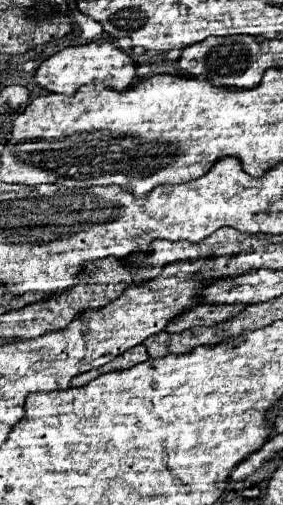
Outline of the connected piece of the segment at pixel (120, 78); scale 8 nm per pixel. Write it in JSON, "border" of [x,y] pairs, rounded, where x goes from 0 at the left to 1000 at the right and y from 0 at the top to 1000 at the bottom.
{"border":[[[350,75],[300,91],[244,91],[244,95],[223,95],[216,103],[187,107],[138,131],[124,158],[159,178],[194,182],[194,186],[230,186],[230,190],[258,190],[286,170],[336,166],[336,162],[392,162],[399,174],[435,178],[435,174],[463,174],[463,166],[477,166],[484,127],[456,103],[435,103],[378,75],[371,79]]]}

